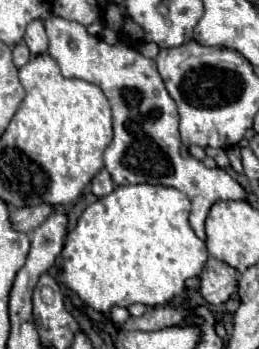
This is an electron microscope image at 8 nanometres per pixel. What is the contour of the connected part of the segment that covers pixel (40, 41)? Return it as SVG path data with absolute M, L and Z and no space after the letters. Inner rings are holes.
M33 20L33 22L27 26L27 32L25 32L25 38L23 38L23 40L25 40L25 44L29 46L29 50L31 50L33 56L47 52L49 40L47 40L43 22L41 22L41 20Z

